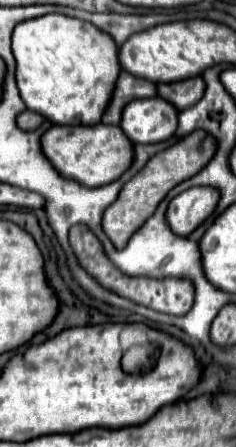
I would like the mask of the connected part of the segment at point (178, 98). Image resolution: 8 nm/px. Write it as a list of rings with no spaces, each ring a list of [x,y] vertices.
[[[190,77],[184,81],[176,81],[176,83],[160,83],[156,89],[158,97],[162,97],[164,101],[172,103],[178,111],[194,105],[202,93],[204,93],[204,81],[202,77]]]

